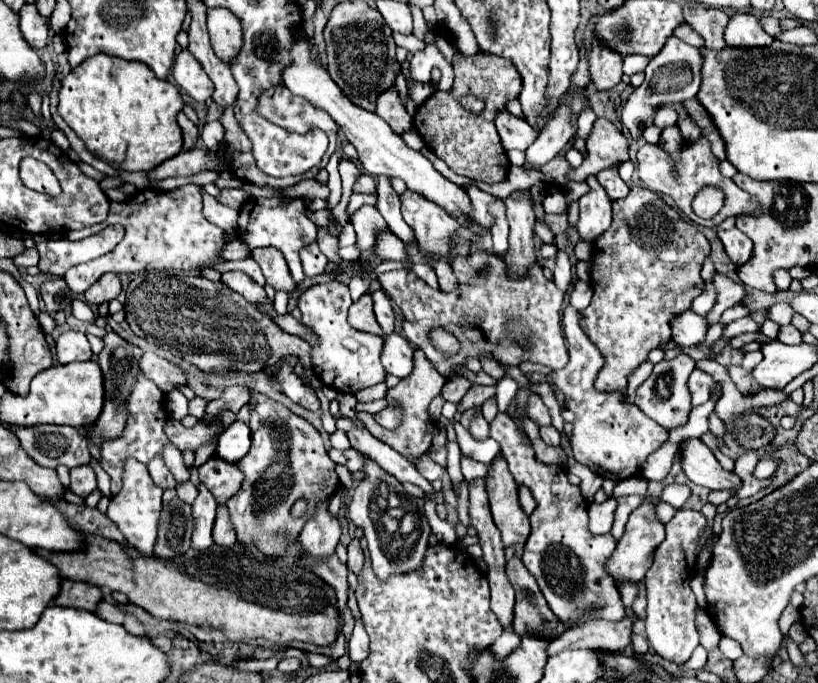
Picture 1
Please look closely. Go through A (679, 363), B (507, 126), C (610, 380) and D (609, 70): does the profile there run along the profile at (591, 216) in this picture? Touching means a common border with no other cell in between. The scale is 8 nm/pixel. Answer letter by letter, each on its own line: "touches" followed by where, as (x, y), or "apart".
A: apart
B: apart
C: touches (609, 225)
D: apart

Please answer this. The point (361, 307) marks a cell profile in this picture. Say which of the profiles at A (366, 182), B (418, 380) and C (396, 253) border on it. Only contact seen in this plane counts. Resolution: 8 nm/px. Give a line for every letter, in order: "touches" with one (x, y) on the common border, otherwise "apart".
A: apart
B: apart
C: apart

